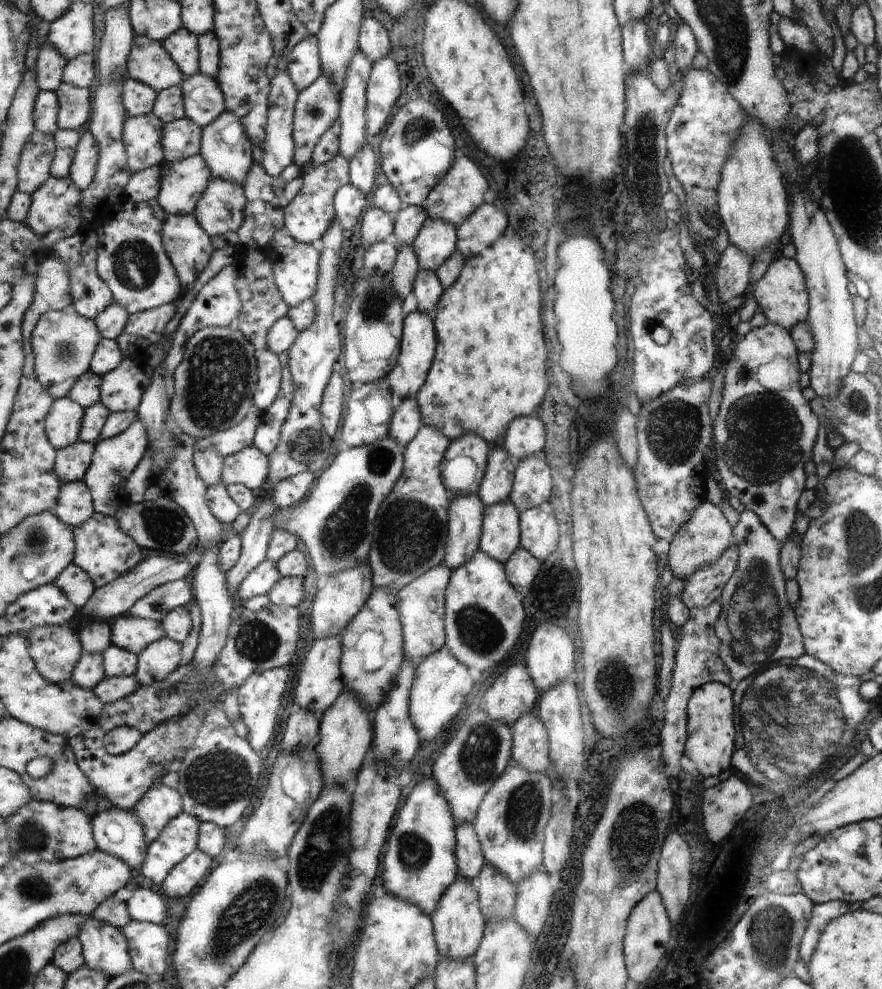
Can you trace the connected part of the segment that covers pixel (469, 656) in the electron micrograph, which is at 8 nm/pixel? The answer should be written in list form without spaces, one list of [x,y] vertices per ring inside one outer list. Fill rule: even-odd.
[[[478,549],[474,556],[451,572],[452,588],[448,588],[448,650],[466,668],[486,675],[488,670],[510,652],[516,644],[524,610],[516,596],[516,589],[506,580],[504,564]]]

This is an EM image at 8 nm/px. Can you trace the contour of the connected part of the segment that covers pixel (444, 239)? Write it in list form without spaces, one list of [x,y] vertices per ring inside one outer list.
[[[428,217],[411,243],[419,270],[436,272],[457,249],[457,226]]]

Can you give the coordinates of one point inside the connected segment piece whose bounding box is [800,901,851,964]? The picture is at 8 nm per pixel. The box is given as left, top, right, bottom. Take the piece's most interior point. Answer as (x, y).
(824, 912)

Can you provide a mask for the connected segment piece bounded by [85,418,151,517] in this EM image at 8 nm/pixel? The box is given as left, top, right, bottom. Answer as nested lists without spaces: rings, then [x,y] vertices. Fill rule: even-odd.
[[[139,420],[124,434],[101,440],[96,444],[96,455],[92,467],[85,477],[87,486],[95,498],[95,510],[105,516],[117,517],[121,509],[131,505],[128,480],[136,468],[147,458],[151,440],[144,422]]]

